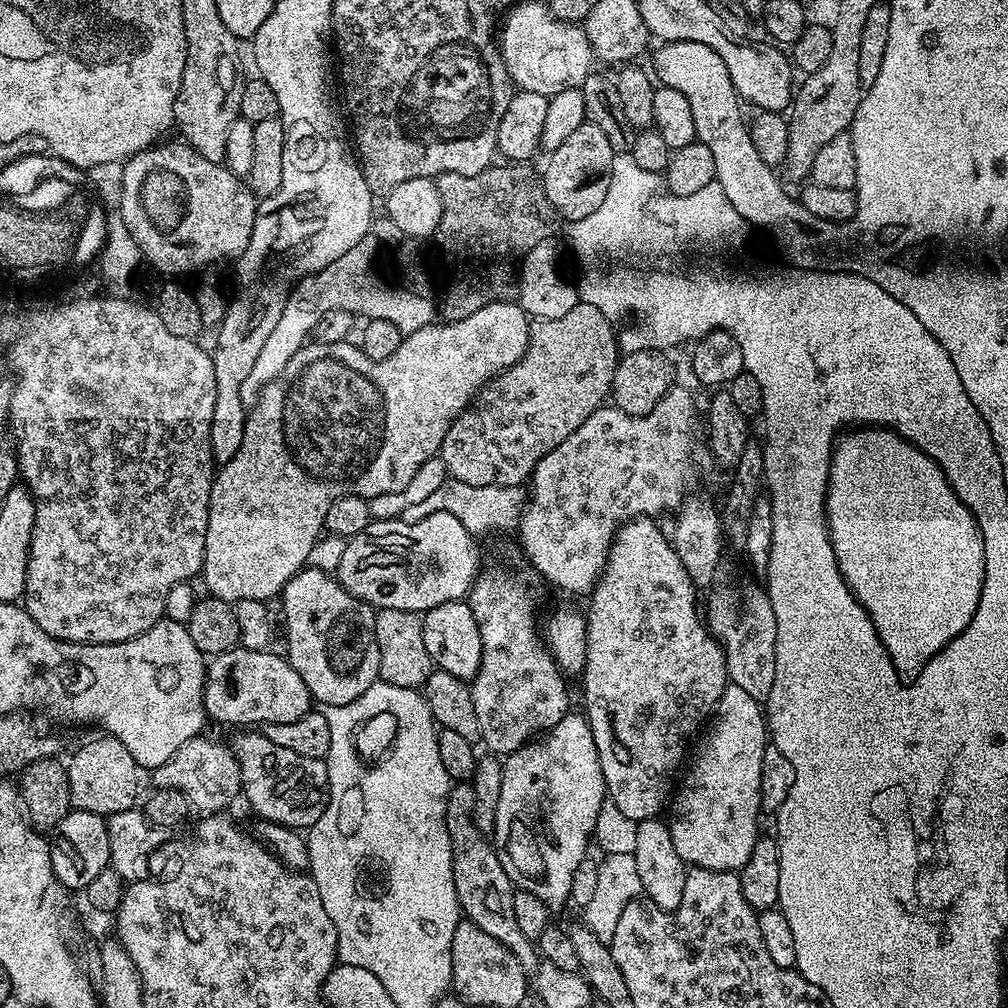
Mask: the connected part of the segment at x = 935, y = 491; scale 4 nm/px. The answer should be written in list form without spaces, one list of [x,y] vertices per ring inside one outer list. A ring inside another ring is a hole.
[[[860,426],[847,436],[841,435],[832,450],[832,465],[828,475],[828,495],[824,497],[824,514],[828,522],[828,536],[832,539],[834,558],[838,562],[838,570],[848,584],[849,590],[856,595],[856,601],[861,604],[868,616],[874,622],[878,638],[882,646],[892,656],[892,665],[896,667],[901,677],[916,676],[928,663],[933,663],[939,657],[940,651],[958,634],[966,630],[966,626],[974,618],[980,607],[982,582],[984,581],[984,543],[980,527],[972,516],[971,510],[960,503],[954,494],[950,482],[944,476],[935,460],[924,453],[921,448],[915,448],[910,441],[893,432],[891,428],[879,426]]]

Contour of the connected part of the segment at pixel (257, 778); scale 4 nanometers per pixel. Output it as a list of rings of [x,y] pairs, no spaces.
[[[244,730],[240,737],[233,742],[231,751],[234,753],[236,765],[240,768],[240,786],[242,789],[243,799],[248,799],[248,804],[254,811],[260,815],[261,821],[269,824],[281,824],[287,828],[295,828],[297,830],[307,830],[312,827],[314,822],[318,822],[318,818],[322,818],[322,814],[328,805],[328,766],[324,760],[315,760],[314,758],[302,758],[298,754],[294,754],[294,750],[286,750],[286,746],[274,746],[274,742],[270,742],[270,738],[266,738],[259,731]]]

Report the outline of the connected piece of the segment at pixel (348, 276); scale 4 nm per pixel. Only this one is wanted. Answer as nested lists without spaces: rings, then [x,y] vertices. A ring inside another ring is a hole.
[[[369,234],[362,242],[358,242],[358,246],[354,246],[354,250],[346,250],[346,254],[338,258],[338,262],[326,266],[312,276],[304,277],[292,289],[277,328],[268,336],[265,346],[260,350],[253,373],[257,385],[263,386],[280,375],[286,362],[309,339],[312,328],[328,310],[341,308],[368,320],[386,319],[403,334],[418,330],[424,324],[433,323],[434,304],[431,304],[431,299],[416,296],[411,290],[400,286],[387,288],[384,284],[376,284],[375,278],[371,276],[372,259],[376,256],[376,250],[378,251],[378,243],[375,237]]]

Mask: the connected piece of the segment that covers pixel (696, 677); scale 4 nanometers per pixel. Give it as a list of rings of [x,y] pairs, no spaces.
[[[637,518],[620,525],[616,535],[612,538],[608,550],[608,560],[596,581],[596,587],[590,593],[592,601],[589,602],[588,608],[586,607],[586,662],[582,673],[582,681],[584,680],[584,709],[582,712],[588,721],[594,738],[594,746],[600,755],[607,799],[614,806],[618,806],[618,810],[622,810],[622,814],[626,814],[626,818],[637,822],[659,817],[663,808],[665,811],[674,792],[674,781],[685,763],[684,751],[688,748],[688,739],[696,731],[699,733],[701,731],[700,723],[704,719],[707,721],[715,713],[716,703],[722,698],[722,694],[730,682],[726,670],[724,647],[710,631],[709,625],[702,619],[702,612],[696,609],[698,589],[693,584],[690,574],[686,572],[686,566],[682,566],[671,539],[660,533],[660,528],[656,523],[657,521],[652,518]]]

